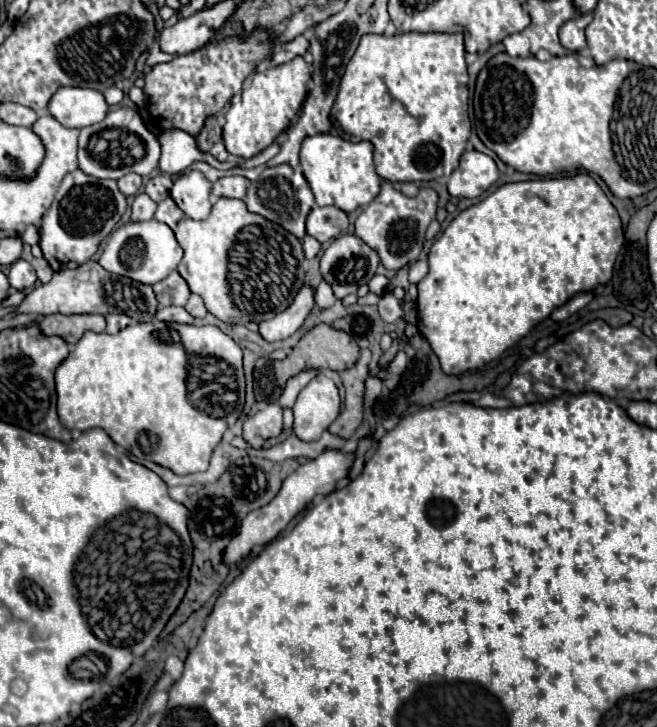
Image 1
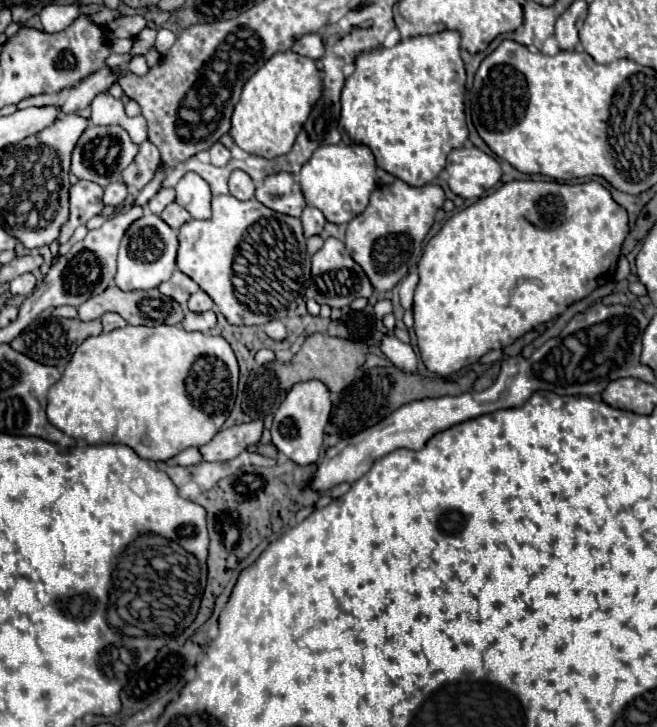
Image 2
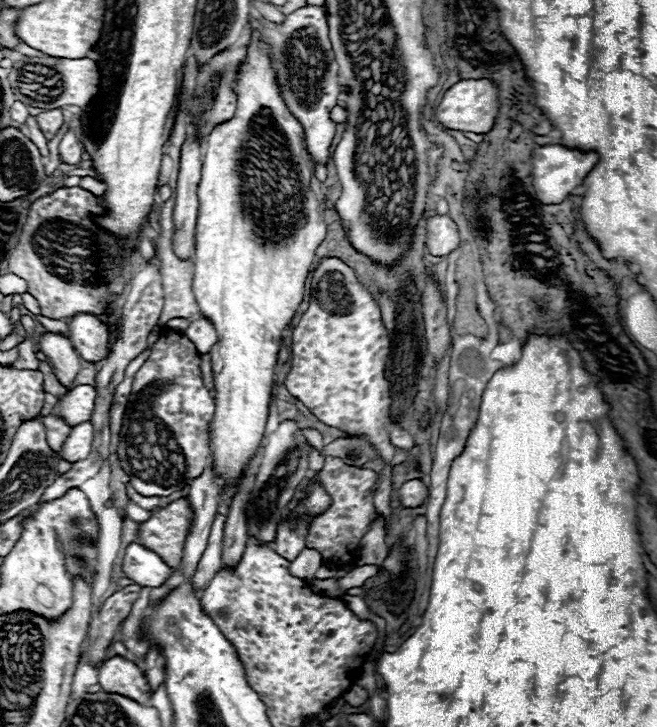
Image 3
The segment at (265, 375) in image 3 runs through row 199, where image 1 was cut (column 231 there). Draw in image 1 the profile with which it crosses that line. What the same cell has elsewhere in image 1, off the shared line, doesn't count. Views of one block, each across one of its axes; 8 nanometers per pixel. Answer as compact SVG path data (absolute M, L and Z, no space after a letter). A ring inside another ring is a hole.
M220 198L212 206L208 220L184 218L178 222L174 234L178 244L184 248L184 258L178 266L180 276L186 280L190 292L198 294L204 300L208 312L226 324L260 322L276 316L278 312L284 312L304 284L306 272L302 268L302 242L296 236L288 234L282 226L248 212L242 200Z

